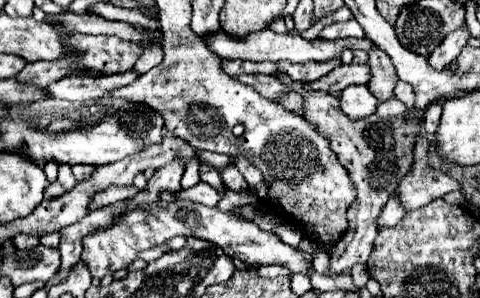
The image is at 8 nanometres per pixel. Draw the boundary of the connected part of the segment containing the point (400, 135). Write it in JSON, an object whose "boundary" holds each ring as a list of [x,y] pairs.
{"boundary":[[[274,74],[288,90],[300,94],[304,98],[302,104],[302,118],[316,126],[316,130],[330,142],[332,152],[338,156],[340,164],[350,172],[350,180],[356,190],[356,200],[348,208],[348,232],[342,240],[332,248],[330,256],[330,270],[334,274],[348,272],[354,264],[366,264],[372,252],[374,238],[378,234],[374,220],[386,200],[398,188],[398,180],[410,170],[412,166],[412,146],[416,142],[418,132],[418,118],[422,112],[414,110],[406,114],[406,120],[398,118],[378,118],[376,122],[362,122],[348,118],[338,104],[338,98],[328,92],[312,92],[304,90],[304,82],[294,82],[288,74]]]}

